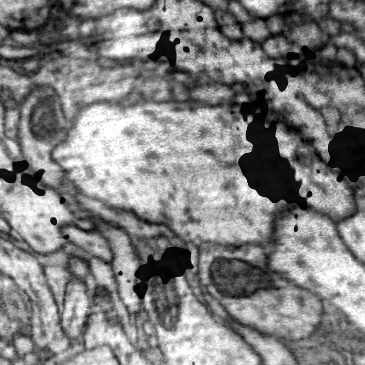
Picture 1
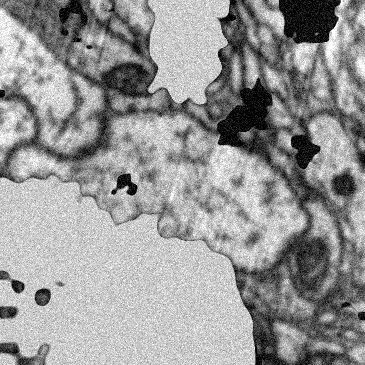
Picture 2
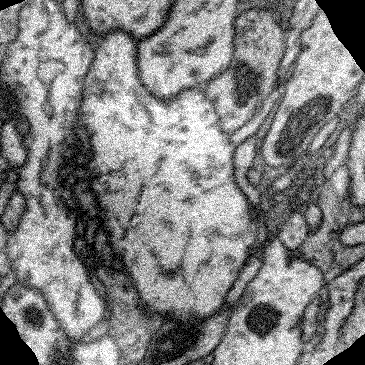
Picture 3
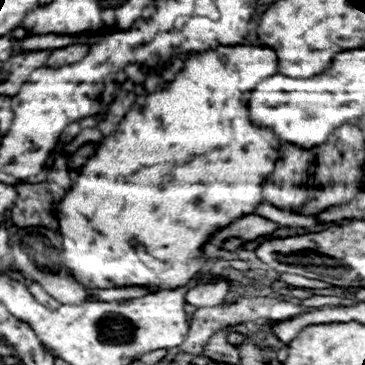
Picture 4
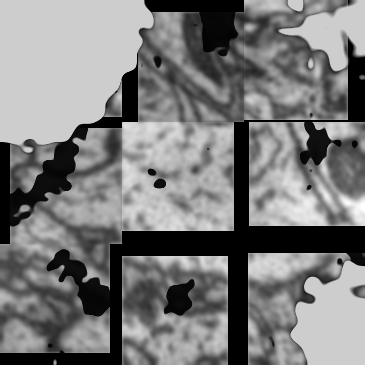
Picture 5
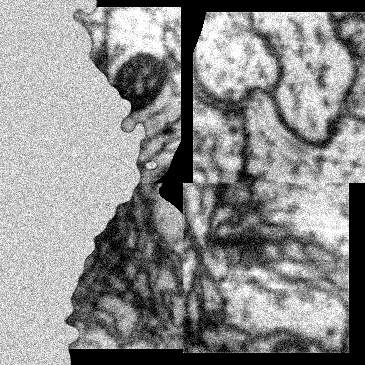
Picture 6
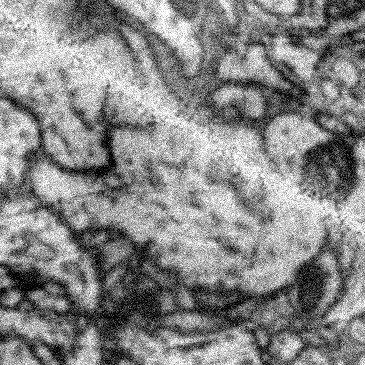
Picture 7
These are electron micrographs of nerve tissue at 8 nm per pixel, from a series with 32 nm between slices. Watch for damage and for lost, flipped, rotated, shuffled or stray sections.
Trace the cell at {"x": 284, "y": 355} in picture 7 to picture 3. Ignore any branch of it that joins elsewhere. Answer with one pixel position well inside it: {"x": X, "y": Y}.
{"x": 96, "y": 361}

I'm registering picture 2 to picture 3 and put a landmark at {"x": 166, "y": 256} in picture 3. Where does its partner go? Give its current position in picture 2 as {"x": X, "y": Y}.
{"x": 238, "y": 230}

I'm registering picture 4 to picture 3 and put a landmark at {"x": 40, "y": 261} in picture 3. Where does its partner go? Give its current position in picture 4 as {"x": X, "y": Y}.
{"x": 39, "y": 104}

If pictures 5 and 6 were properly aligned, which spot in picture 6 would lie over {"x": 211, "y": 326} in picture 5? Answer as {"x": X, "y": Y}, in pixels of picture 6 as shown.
{"x": 317, "y": 306}

